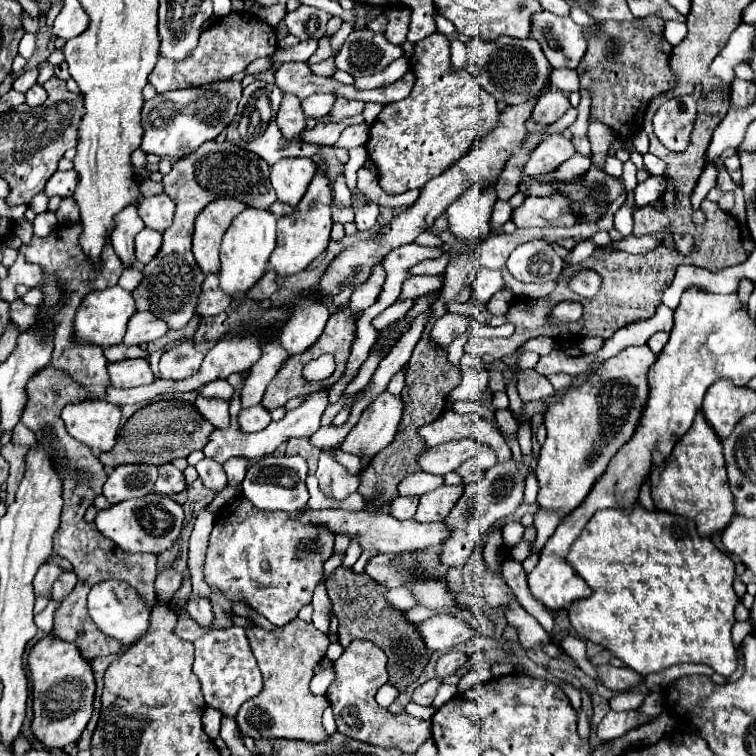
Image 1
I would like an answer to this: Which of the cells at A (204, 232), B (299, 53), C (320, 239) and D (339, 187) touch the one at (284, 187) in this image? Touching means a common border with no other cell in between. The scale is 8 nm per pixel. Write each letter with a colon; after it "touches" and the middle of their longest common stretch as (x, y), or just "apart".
A: apart
B: apart
C: touches (310, 181)
D: apart

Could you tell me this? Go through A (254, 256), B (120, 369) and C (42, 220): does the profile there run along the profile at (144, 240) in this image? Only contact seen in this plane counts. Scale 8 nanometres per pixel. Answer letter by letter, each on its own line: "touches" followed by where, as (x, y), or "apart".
A: apart
B: apart
C: apart

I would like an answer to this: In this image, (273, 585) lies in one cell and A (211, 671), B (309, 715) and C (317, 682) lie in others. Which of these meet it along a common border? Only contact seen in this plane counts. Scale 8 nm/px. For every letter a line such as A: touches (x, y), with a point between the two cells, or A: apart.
A: touches (222, 627)
B: touches (287, 622)
C: apart

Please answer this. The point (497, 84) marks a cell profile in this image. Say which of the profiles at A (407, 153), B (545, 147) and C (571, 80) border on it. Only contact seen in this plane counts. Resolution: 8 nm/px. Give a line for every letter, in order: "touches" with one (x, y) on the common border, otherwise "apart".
A: touches (480, 85)
B: apart
C: touches (549, 76)

